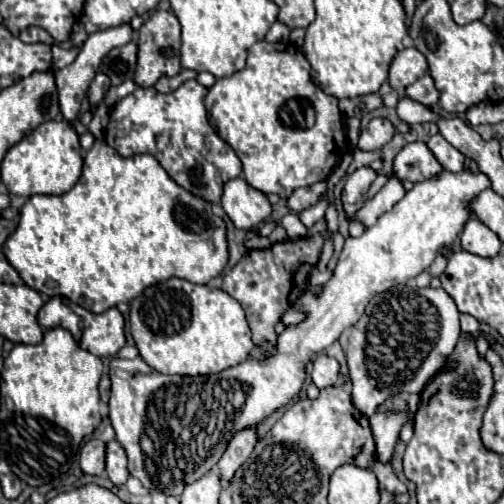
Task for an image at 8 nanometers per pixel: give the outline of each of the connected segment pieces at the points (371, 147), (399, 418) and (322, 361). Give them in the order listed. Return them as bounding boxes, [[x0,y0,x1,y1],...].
[[358,117,394,151],[370,409,408,463],[312,353,338,389]]

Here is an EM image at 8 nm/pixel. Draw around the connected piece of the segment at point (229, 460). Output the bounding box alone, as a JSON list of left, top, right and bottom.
[218,427,258,483]

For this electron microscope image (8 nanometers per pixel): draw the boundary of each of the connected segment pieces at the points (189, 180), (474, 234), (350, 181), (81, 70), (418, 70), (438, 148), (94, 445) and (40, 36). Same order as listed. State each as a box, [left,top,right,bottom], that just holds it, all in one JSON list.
[[106,79,242,203],[460,219,502,257],[342,167,376,217],[54,25,134,123],[388,47,428,95],[428,133,464,173],[80,439,106,475],[18,27,54,45]]

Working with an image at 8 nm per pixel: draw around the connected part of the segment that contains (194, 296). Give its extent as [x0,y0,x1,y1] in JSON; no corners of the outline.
[130,277,254,375]

